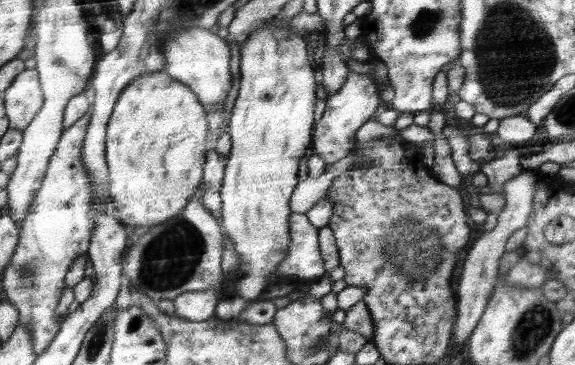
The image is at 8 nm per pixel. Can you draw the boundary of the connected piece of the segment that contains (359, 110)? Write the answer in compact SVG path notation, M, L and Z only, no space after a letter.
M349 71L346 81L338 92L326 98L322 119L316 123L315 139L312 140L315 157L321 157L328 164L338 161L352 153L356 144L358 129L372 119L380 105L378 84L371 74Z

